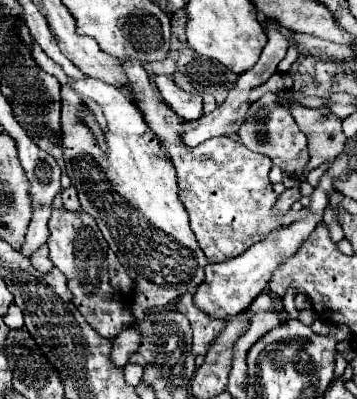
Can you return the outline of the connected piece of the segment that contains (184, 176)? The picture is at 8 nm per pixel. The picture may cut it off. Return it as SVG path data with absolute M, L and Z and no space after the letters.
M126 59L124 71L130 79L128 91L138 99L138 109L142 111L148 127L154 131L172 165L176 167L182 203L190 215L196 241L210 263L222 263L230 257L238 257L250 249L252 243L268 237L274 229L278 229L278 225L292 225L294 221L306 217L306 209L300 213L290 209L284 217L272 217L272 207L274 201L278 201L278 195L274 193L268 179L272 161L266 155L252 153L230 137L224 137L224 141L204 141L196 149L186 149L178 141L178 131L182 129L184 121L176 117L176 113L160 99L160 93L150 83L150 77L142 65L138 61Z

